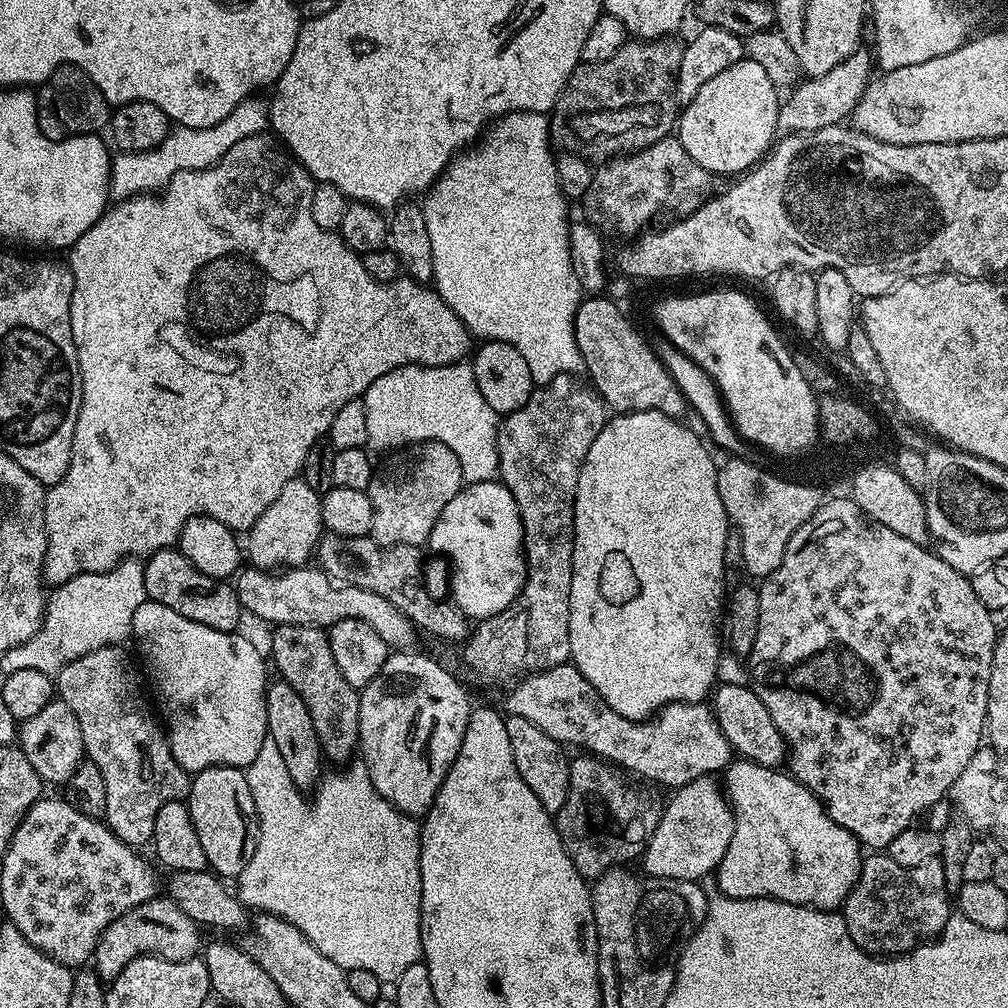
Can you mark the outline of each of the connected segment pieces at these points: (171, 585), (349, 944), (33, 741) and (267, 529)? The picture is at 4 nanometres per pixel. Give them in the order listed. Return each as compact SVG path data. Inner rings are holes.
M175 547L158 550L144 560L144 581L147 599L162 602L162 606L170 606L170 610L178 610L182 618L202 622L202 626L223 632L234 632L241 627L242 609L235 587L228 580L215 580L210 574L202 574L202 570L194 570Z
M272 740L262 742L262 750L258 750L258 758L250 762L246 769L250 794L254 798L256 807L256 845L254 846L254 858L246 862L246 870L238 878L240 892L239 901L249 909L269 916L281 916L286 922L290 922L310 940L330 962L345 970L370 970L381 982L394 982L406 969L421 959L420 951L420 899L422 898L422 878L420 877L420 830L421 825L405 812L399 812L370 782L370 774L363 762L352 762L339 770L332 772L321 779L315 789L313 798L309 804L304 804L305 793L294 786L290 774L286 774L286 762L282 762L282 754L278 754L278 746L274 746Z
M53 698L34 718L23 721L18 728L18 747L26 754L30 766L40 775L45 785L67 785L68 779L78 770L80 763L85 760L84 739L78 726L78 718L74 718L74 710L66 706L66 702Z
M303 478L286 482L286 486L282 486L278 498L274 498L274 502L270 502L270 506L266 506L266 511L262 513L262 518L258 518L258 522L254 522L254 526L249 528L246 533L246 539L248 539L248 544L246 540L247 563L254 568L266 568L269 570L283 570L307 565L311 561L308 560L311 556L313 559L320 543L320 537L325 531L324 523L322 522L321 499L321 493L313 490Z

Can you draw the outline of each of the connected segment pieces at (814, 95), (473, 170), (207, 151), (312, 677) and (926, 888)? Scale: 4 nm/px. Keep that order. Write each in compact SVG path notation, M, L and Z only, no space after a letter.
M864 51L853 52L849 60L844 60L838 66L834 66L834 70L830 70L824 76L801 79L791 89L793 92L788 97L786 95L783 97L778 110L777 133L785 137L792 135L793 132L809 132L810 130L822 130L826 126L835 124L843 125L851 117L856 103L862 98L864 89L868 87L870 77L873 75L873 53Z
M510 112L506 116L499 117L483 133L479 143L453 156L452 161L448 163L448 168L423 197L422 207L426 218L426 230L430 234L430 251L434 254L434 274L432 275L434 290L446 302L446 306L450 306L450 310L454 310L454 314L462 318L462 322L473 337L483 338L485 341L497 340L514 346L514 350L518 350L518 354L526 358L526 366L530 366L530 374L537 385L549 384L559 376L579 373L582 361L576 341L576 311L580 309L582 291L570 260L570 238L568 237L570 204L564 199L558 182L554 145L550 139L549 117L542 112Z
M256 94L249 96L248 99L241 102L238 106L234 106L234 110L230 110L230 114L226 118L222 118L222 122L218 122L209 128L173 127L169 131L168 137L154 150L122 152L113 155L110 182L108 183L111 199L119 202L121 200L128 200L132 196L152 194L157 190L163 190L167 188L170 178L174 178L176 172L181 172L182 170L202 170L203 168L214 166L230 150L230 146L238 146L238 142L242 142L242 138L250 138L251 136L267 133L270 128L270 104L267 99L259 100L260 98Z
M278 624L271 632L271 663L272 660L276 663L276 668L280 671L279 679L294 686L294 690L298 690L298 698L306 702L306 710L310 710L310 718L314 718L314 734L318 734L321 753L327 759L329 756L336 766L351 761L360 743L360 692L350 686L346 678L342 678L342 670L338 670L338 662L334 662L334 654L330 654L327 631L301 624Z
M868 854L860 865L860 877L842 905L850 938L869 956L903 956L919 944L939 937L950 915L950 895L940 859L922 866L898 866L886 854Z

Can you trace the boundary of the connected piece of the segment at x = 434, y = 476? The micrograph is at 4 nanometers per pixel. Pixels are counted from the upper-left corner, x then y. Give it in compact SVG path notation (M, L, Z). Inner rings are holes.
M433 440L407 445L385 460L388 461L381 468L379 465L373 471L367 491L374 506L370 535L385 548L395 544L427 545L430 530L434 530L434 522L438 522L438 514L442 514L446 502L465 487L462 462L458 462L458 454L454 454L450 446L442 446L442 442Z

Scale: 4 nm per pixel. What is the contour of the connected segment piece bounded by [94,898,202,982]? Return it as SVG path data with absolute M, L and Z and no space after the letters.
M172 899L148 900L106 926L94 953L94 971L101 981L110 982L139 956L161 956L167 960L193 959L202 948L199 931L197 923L183 913Z

